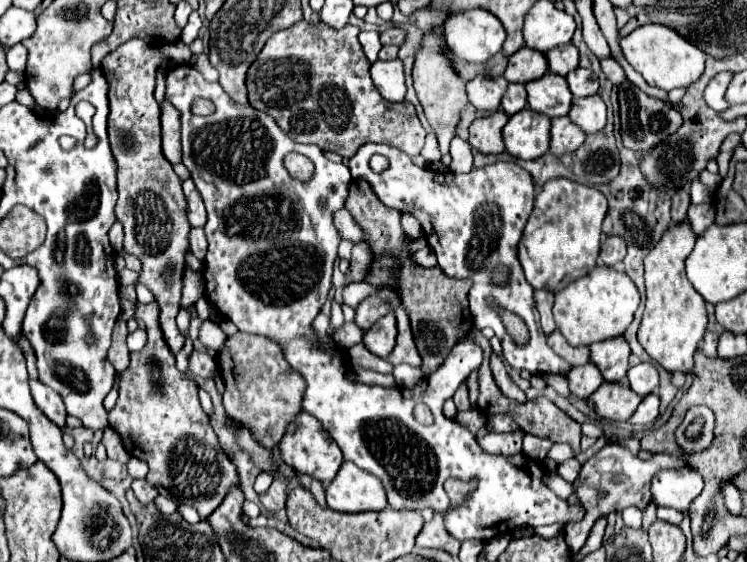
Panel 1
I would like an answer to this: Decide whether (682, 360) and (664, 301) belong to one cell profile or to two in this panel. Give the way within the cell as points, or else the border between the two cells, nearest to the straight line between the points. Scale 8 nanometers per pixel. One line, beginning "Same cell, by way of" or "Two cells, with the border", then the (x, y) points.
Same cell, by way of (672, 331)

